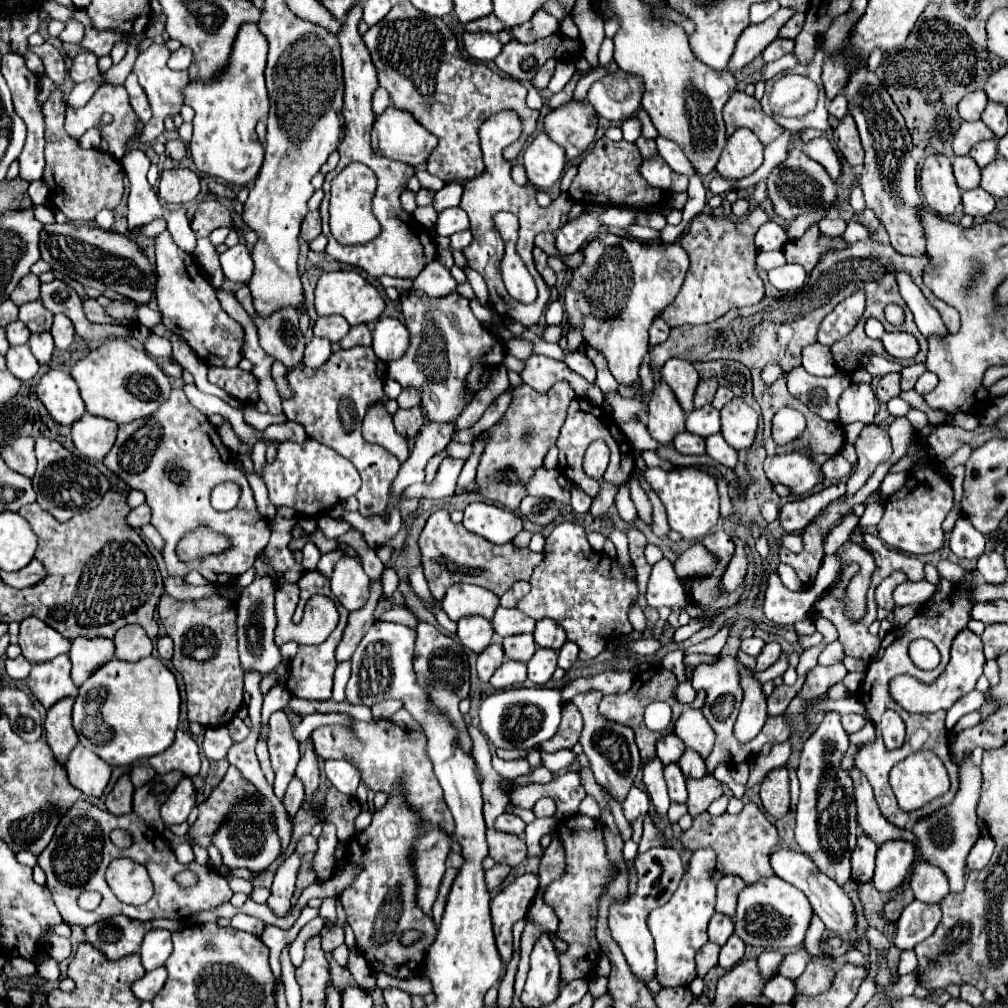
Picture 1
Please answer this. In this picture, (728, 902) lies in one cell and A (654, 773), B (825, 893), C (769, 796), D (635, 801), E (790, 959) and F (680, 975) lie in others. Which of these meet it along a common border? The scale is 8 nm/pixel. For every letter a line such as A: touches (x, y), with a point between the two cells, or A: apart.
A: apart
B: apart
C: apart
D: apart
E: apart
F: touches (715, 899)

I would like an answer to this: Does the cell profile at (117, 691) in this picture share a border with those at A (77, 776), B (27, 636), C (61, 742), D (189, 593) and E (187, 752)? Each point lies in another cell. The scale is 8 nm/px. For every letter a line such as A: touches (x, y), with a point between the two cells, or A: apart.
A: touches (95, 753)
B: apart
C: touches (72, 722)
D: apart
E: touches (166, 748)

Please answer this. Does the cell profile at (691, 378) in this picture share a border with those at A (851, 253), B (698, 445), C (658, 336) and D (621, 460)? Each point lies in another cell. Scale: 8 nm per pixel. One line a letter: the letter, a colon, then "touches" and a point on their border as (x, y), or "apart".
A: touches (671, 359)
B: apart
C: apart
D: apart

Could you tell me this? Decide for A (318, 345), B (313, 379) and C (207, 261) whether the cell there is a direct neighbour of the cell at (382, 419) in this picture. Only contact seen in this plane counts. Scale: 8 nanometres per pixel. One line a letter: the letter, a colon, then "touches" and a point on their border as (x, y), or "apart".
A: apart
B: touches (375, 443)
C: apart

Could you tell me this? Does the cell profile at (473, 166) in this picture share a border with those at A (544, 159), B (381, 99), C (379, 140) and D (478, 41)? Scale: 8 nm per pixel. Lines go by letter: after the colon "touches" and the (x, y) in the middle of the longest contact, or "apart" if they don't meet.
A: touches (528, 142)
B: touches (387, 92)
C: touches (421, 124)
D: touches (476, 60)

